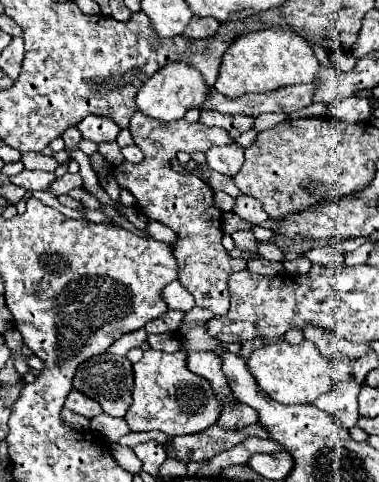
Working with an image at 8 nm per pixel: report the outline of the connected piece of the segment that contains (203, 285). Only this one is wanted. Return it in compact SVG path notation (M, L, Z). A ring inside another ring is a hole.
M140 112L132 116L128 130L134 136L134 144L144 152L144 160L140 164L124 162L114 166L112 172L118 184L134 194L136 206L144 216L158 220L176 232L178 240L174 244L174 256L178 258L180 266L180 284L194 296L196 306L212 310L214 316L228 314L230 296L226 282L232 272L246 270L246 260L232 258L222 246L222 212L214 206L212 188L194 174L174 172L170 168L170 160L176 157L176 152L206 153L210 146L228 144L234 140L222 128L208 128L200 122L188 124L184 118L162 124L152 122L152 118L144 118Z

